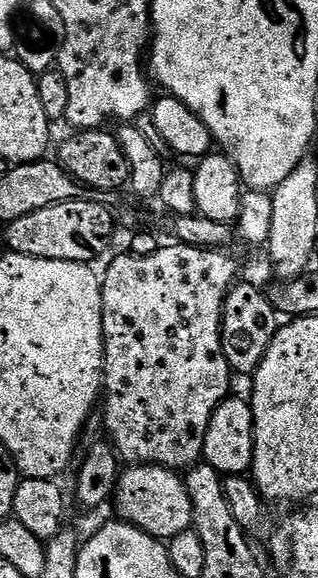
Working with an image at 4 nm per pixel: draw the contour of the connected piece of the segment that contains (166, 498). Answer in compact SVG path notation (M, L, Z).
M126 466L120 472L111 503L117 506L121 514L118 516L124 522L162 541L174 539L193 526L193 506L185 488L185 480L176 470L167 467Z

